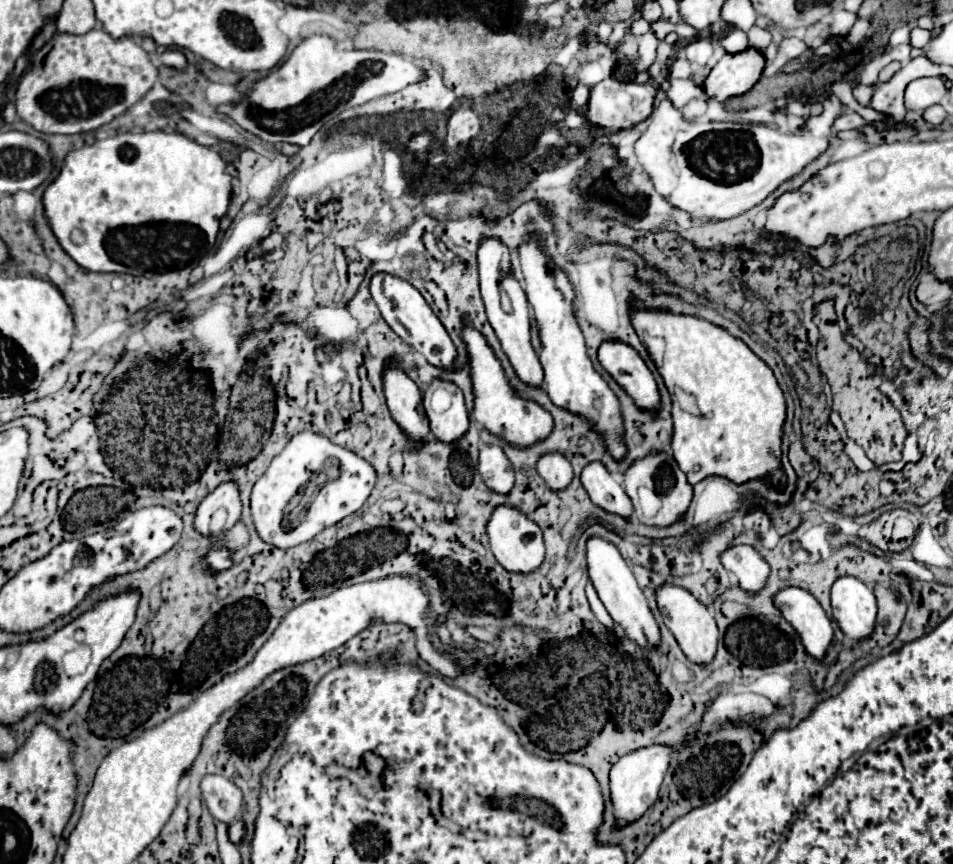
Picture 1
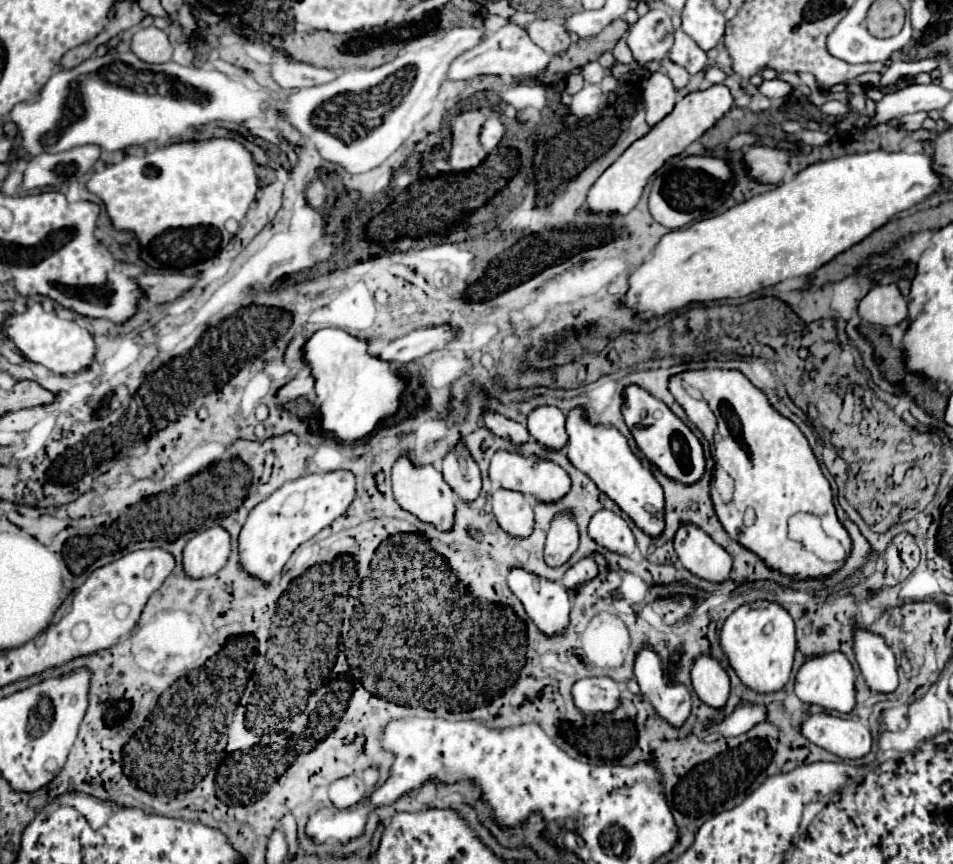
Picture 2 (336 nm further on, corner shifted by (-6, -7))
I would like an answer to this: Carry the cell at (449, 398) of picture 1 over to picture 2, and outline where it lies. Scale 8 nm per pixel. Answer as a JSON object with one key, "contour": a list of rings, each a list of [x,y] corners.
{"contour":[[[456,445],[442,459],[442,477],[450,485],[450,489],[466,503],[474,501],[480,495],[482,479],[478,465],[462,445]]]}

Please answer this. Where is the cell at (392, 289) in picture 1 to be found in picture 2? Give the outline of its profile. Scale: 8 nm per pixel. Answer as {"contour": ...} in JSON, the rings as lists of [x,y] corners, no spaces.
{"contour":[[[486,411],[484,413],[484,423],[494,435],[498,435],[502,439],[508,439],[508,441],[512,441],[516,445],[524,445],[524,443],[530,441],[530,433],[528,433],[526,425],[514,423],[514,421],[510,421],[510,419],[506,419],[506,417],[498,415],[498,413]]]}

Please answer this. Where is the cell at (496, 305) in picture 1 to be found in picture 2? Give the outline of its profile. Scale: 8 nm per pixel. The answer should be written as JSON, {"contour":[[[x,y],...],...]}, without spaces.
{"contour":[[[538,407],[528,417],[528,431],[536,443],[546,449],[562,451],[568,443],[566,415],[556,407]]]}

